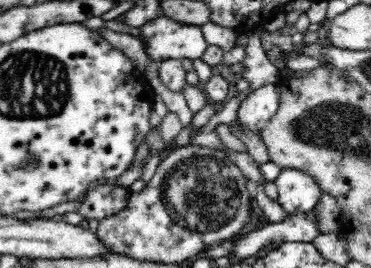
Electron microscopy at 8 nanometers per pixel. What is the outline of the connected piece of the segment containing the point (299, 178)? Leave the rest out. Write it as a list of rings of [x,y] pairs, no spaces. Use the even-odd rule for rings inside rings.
[[[282,169],[273,184],[277,190],[277,202],[289,215],[310,214],[322,196],[314,178],[300,170]]]

